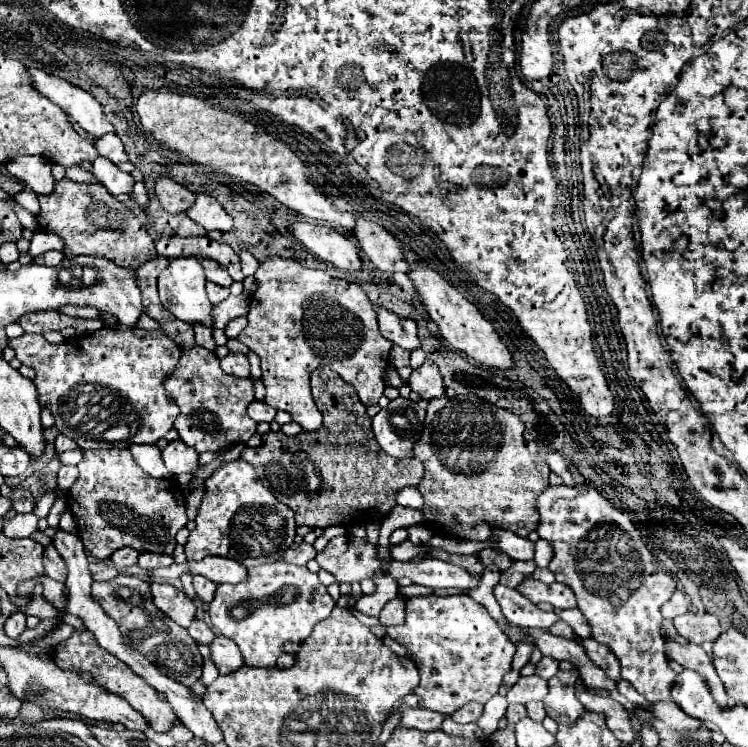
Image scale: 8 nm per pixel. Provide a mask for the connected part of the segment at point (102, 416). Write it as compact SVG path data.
M99 329L91 335L77 339L67 339L63 343L49 343L43 335L23 333L21 337L7 339L7 345L15 351L15 357L35 369L37 377L33 379L39 391L41 407L49 409L59 433L71 437L81 449L99 449L99 447L129 447L133 443L155 443L173 427L179 407L165 395L163 377L167 377L175 363L179 361L179 347L163 331L145 331L145 329Z

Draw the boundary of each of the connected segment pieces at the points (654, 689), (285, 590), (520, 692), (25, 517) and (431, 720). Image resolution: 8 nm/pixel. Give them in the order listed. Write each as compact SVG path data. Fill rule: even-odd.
M551 485L539 495L537 509L541 515L537 533L555 549L549 569L555 573L559 583L573 589L577 607L591 625L591 637L615 653L621 663L621 677L647 701L663 701L671 695L675 681L675 671L667 661L669 657L685 669L703 675L711 687L711 695L715 695L715 701L725 705L727 693L711 657L699 645L681 647L675 641L667 641L665 645L665 637L661 635L663 617L659 609L675 593L675 581L669 573L655 567L657 561L629 515L617 511L591 485Z
M275 561L271 565L251 567L247 579L237 585L217 585L215 597L209 605L209 615L211 615L213 627L221 635L233 639L239 645L245 665L275 667L277 657L283 653L283 645L289 641L303 643L303 639L307 639L307 635L313 631L313 627L319 621L323 621L325 617L329 617L333 607L335 607L335 601L331 599L331 595L327 593L327 587L317 579L315 573L311 573L307 567L291 565L285 561Z
M531 675L531 677L521 677L507 693L507 701L509 703L521 703L521 705L527 705L531 701L543 701L545 695L547 695L549 687L547 687L547 681L537 677L537 675Z
M23 513L23 515L15 515L13 519L5 521L3 525L3 533L11 539L25 539L31 537L37 529L37 517L33 513Z
M399 705L403 717L401 723L411 729L421 729L421 731L437 731L441 729L441 723L447 715L439 715L439 711L431 709L421 709L421 707L409 707L409 705Z

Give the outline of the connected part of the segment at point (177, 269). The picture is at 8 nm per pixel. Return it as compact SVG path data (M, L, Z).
M187 257L187 259L171 259L169 265L161 271L159 275L159 299L163 303L163 307L167 311L171 311L177 319L193 323L193 321L205 321L207 325L211 325L211 309L213 305L207 299L205 293L205 275L203 275L203 267L201 261L195 257Z

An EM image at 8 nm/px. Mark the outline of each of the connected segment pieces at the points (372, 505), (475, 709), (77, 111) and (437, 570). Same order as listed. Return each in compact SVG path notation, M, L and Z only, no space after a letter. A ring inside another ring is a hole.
M317 367L311 375L311 389L315 403L323 413L323 425L317 431L303 431L295 437L287 437L281 431L269 431L263 435L259 447L245 447L241 459L251 463L257 475L263 479L263 485L267 485L281 503L295 511L297 525L331 527L383 519L397 505L395 495L399 489L407 485L419 485L419 481L423 479L423 463L415 457L391 459L389 455L383 455L381 447L375 443L375 435L371 435L371 417L359 403L355 389L345 383L335 371Z
M467 703L463 705L459 711L455 711L451 717L457 723L475 723L483 713L483 705L481 703Z
M27 67L27 73L31 75L31 85L35 85L35 91L39 91L43 97L53 101L55 105L59 105L91 137L97 139L105 133L115 131L113 125L105 119L101 105L91 93L71 85L61 77L49 75L37 67Z
M421 559L421 561L389 561L387 575L393 579L409 577L417 585L431 589L457 587L457 589L475 589L481 577L471 575L467 569L451 565L441 559Z

